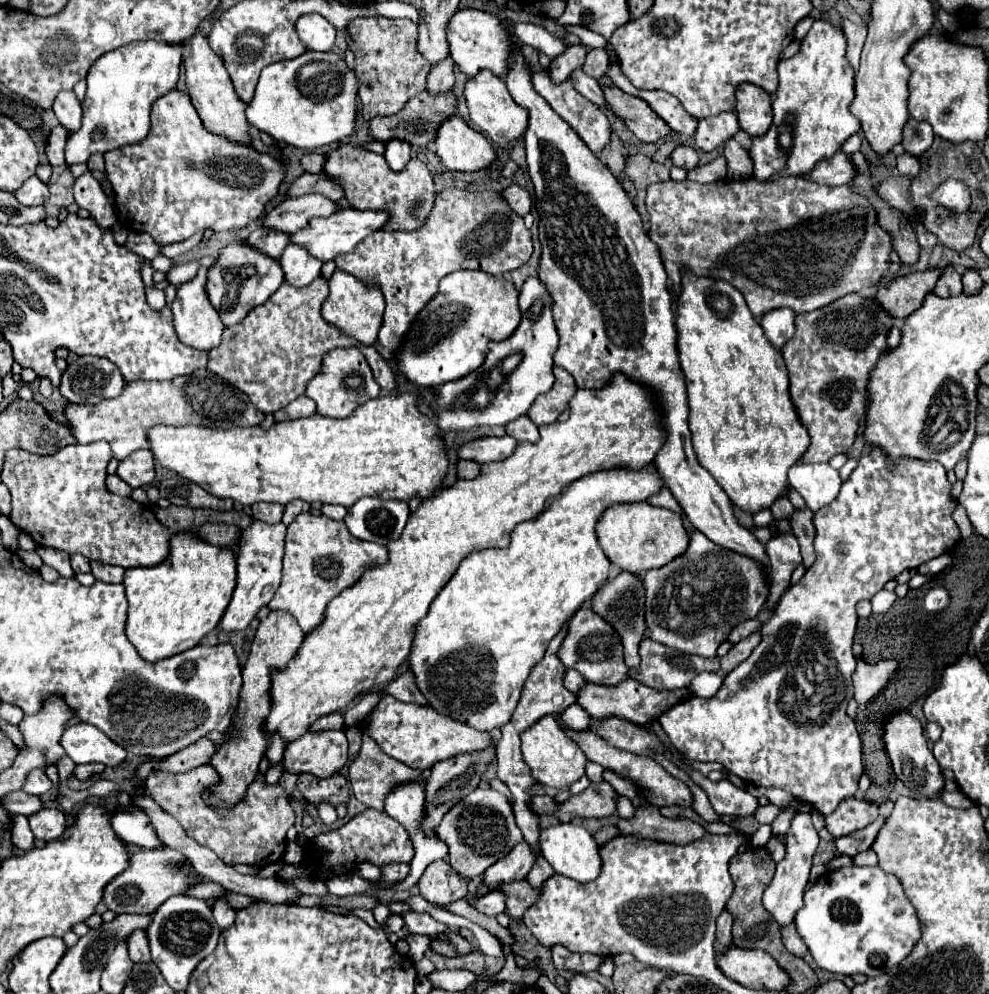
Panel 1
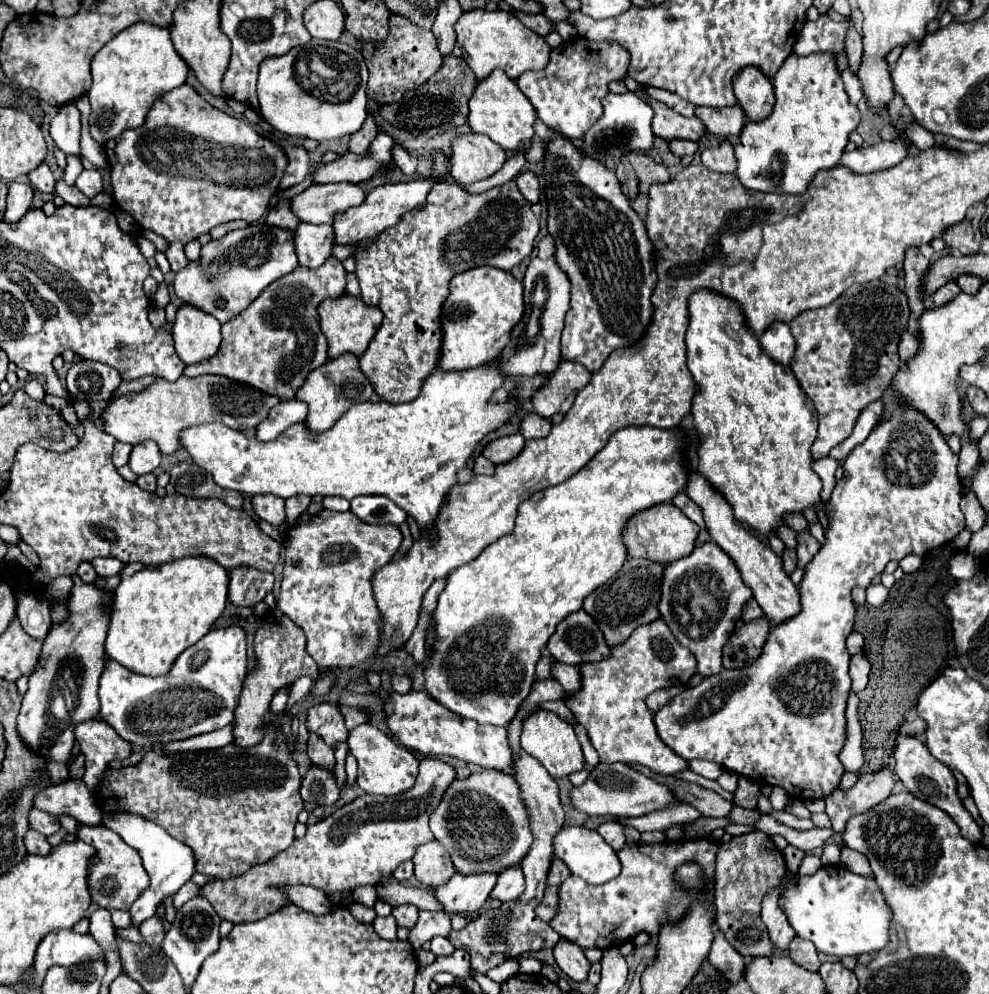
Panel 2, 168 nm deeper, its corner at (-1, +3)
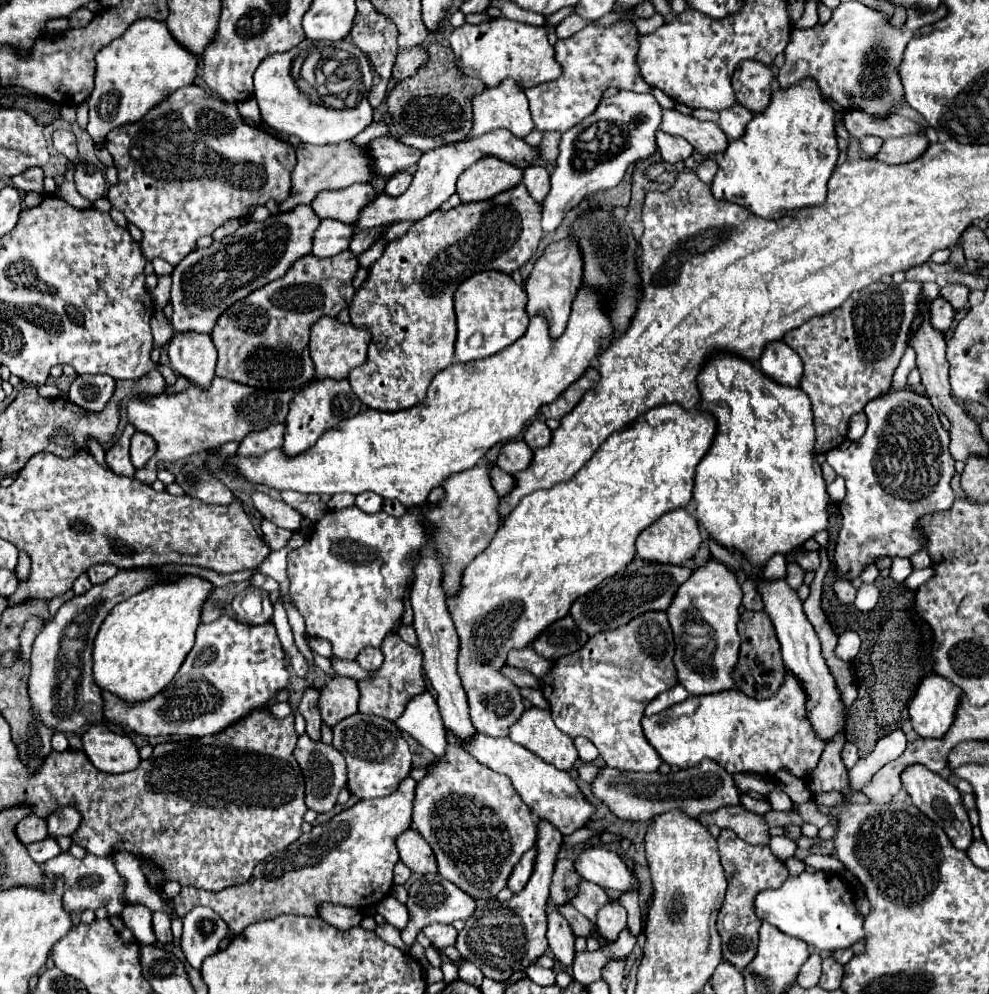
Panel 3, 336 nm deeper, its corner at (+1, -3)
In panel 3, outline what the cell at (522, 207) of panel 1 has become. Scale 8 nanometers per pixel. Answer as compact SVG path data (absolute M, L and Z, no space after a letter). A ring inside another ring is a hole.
M530 165L524 169L524 179L522 183L526 185L528 193L542 203L546 199L546 193L550 191L550 175L542 165Z

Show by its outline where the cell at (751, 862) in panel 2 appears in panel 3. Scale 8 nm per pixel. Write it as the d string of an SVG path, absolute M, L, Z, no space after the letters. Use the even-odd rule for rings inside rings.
M730 829L720 831L718 853L720 853L720 863L724 867L724 875L728 881L726 899L718 913L718 935L722 937L722 955L728 963L732 963L736 969L742 971L756 957L758 929L762 925L762 921L754 917L754 897L762 889L778 889L778 885L786 881L788 869L778 857L772 855L768 845L760 845L760 847L750 845L742 841Z

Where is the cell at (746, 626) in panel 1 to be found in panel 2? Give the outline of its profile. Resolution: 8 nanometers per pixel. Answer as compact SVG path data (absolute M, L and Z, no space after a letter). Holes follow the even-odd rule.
M750 599L750 601L742 607L742 619L744 619L744 623L748 623L748 619L756 619L756 617L760 617L760 615L764 615L764 613L762 613L760 605L758 605L754 599Z

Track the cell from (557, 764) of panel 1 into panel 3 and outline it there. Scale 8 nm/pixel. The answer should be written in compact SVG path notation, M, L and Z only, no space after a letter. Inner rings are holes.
M538 707L524 711L522 719L510 727L510 739L560 771L570 771L578 759L572 737L558 731L550 711Z

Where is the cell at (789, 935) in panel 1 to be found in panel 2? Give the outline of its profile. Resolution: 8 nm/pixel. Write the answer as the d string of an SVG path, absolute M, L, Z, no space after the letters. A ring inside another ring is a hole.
M796 937L792 941L792 947L788 949L788 955L790 955L790 959L794 963L798 963L800 967L804 967L808 971L818 971L820 965L822 965L816 947L812 947L812 943L808 943L808 941L800 939L800 937Z

